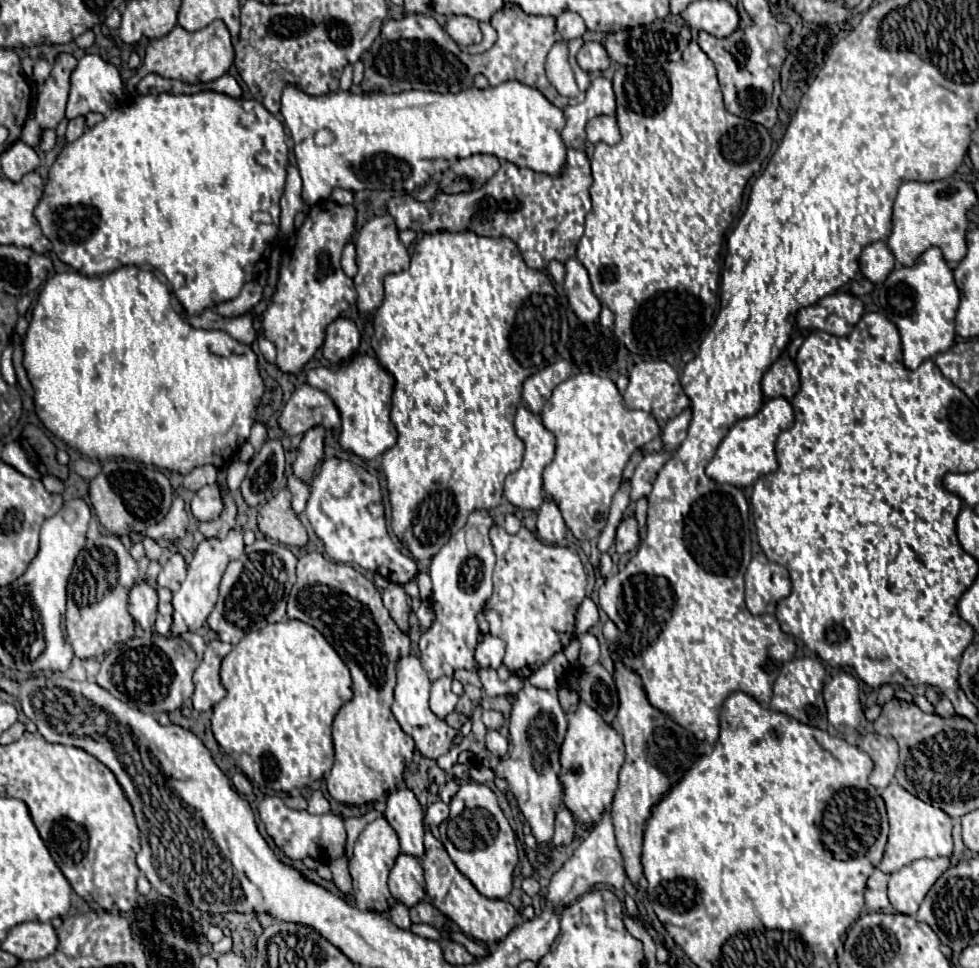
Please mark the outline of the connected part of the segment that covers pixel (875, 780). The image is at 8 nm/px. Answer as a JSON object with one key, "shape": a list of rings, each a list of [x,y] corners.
{"shape":[[[870,733],[862,741],[862,749],[874,761],[874,771],[868,783],[876,789],[884,789],[894,779],[894,771],[898,765],[898,743],[892,737]]]}

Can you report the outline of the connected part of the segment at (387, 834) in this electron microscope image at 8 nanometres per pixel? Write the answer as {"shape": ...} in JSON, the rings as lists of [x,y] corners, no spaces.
{"shape":[[[384,817],[372,821],[360,833],[360,837],[354,843],[352,857],[348,859],[348,867],[350,867],[350,875],[352,875],[352,889],[354,889],[352,895],[356,897],[358,909],[382,913],[382,911],[388,911],[390,907],[396,905],[396,899],[392,899],[392,893],[388,891],[386,879],[388,879],[388,873],[390,873],[398,853],[400,853],[398,835]]]}

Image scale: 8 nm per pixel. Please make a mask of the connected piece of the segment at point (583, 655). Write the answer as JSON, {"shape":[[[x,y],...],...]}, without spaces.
{"shape":[[[582,633],[582,635],[578,635],[578,641],[580,641],[580,663],[584,667],[594,665],[600,657],[598,639],[592,633]]]}

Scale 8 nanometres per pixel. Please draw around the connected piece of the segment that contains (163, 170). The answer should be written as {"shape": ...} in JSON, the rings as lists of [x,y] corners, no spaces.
{"shape":[[[202,91],[196,95],[132,95],[122,105],[114,107],[100,123],[86,129],[86,133],[76,139],[74,143],[66,143],[56,161],[52,163],[46,179],[46,187],[42,193],[40,203],[34,209],[34,217],[38,219],[44,237],[52,243],[52,251],[58,259],[70,265],[74,271],[82,275],[104,275],[124,265],[150,265],[158,269],[168,283],[180,305],[186,309],[188,315],[200,315],[200,311],[208,307],[216,307],[228,299],[234,299],[242,285],[258,277],[258,263],[268,259],[270,249],[278,237],[278,221],[280,221],[280,207],[278,197],[284,191],[286,181],[286,165],[288,165],[288,145],[284,139],[282,121],[276,119],[266,107],[256,99],[232,99],[222,93]]]}

